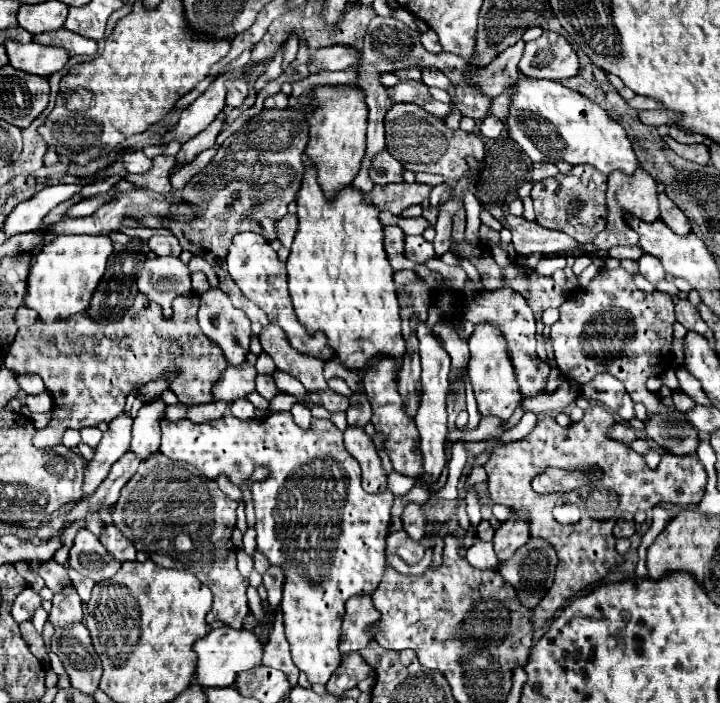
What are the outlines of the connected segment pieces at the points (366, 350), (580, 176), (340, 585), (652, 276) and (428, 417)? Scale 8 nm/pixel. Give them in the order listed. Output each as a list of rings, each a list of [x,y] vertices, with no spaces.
[[[308,162],[296,194],[296,208],[298,230],[286,268],[298,320],[310,334],[322,330],[350,370],[360,370],[376,354],[400,360],[406,342],[400,330],[400,304],[392,282],[394,270],[384,254],[384,234],[376,206],[366,202],[364,192],[354,186],[344,186],[328,200],[316,180],[316,166]]]
[[[580,164],[574,166],[568,174],[558,174],[552,178],[544,178],[534,184],[532,188],[534,212],[536,222],[540,226],[560,230],[580,244],[588,244],[594,240],[598,232],[604,230],[608,224],[608,206],[606,206],[606,174],[588,166]]]
[[[270,412],[264,418],[252,418],[252,420],[240,420],[236,416],[222,416],[214,422],[206,422],[206,424],[196,424],[188,418],[182,418],[178,422],[168,422],[162,420],[162,444],[160,444],[160,452],[164,456],[168,456],[174,462],[186,462],[194,468],[198,468],[202,474],[206,474],[212,480],[218,480],[220,474],[224,474],[232,484],[236,486],[244,486],[250,476],[254,466],[268,466],[270,468],[270,478],[264,482],[254,482],[250,492],[252,492],[252,500],[254,500],[254,508],[256,508],[256,542],[258,542],[258,552],[262,552],[268,562],[272,566],[280,566],[284,572],[284,594],[282,594],[282,616],[284,616],[284,626],[286,626],[286,638],[290,642],[290,650],[292,650],[292,660],[294,664],[306,674],[308,682],[316,682],[316,684],[326,684],[330,674],[338,668],[340,664],[340,652],[338,652],[338,640],[340,640],[340,624],[342,624],[342,616],[344,616],[344,604],[348,598],[352,596],[366,596],[372,594],[378,586],[378,582],[382,580],[382,572],[384,572],[384,564],[386,564],[386,536],[390,532],[390,510],[394,504],[394,494],[390,490],[384,490],[384,494],[368,494],[362,484],[360,484],[360,466],[358,462],[346,452],[344,444],[342,444],[342,432],[330,422],[330,420],[322,420],[322,418],[314,418],[312,420],[312,428],[310,430],[302,430],[300,426],[296,426],[296,422],[292,420],[290,412]]]
[[[644,254],[644,256],[638,260],[638,268],[640,268],[640,274],[642,274],[646,280],[650,280],[652,284],[660,282],[660,280],[666,276],[666,272],[664,272],[664,268],[662,268],[662,262],[660,262],[656,256],[652,256],[652,254]]]
[[[426,322],[418,324],[418,340],[420,340],[420,358],[422,358],[422,400],[416,412],[416,426],[420,432],[420,448],[424,456],[424,480],[436,480],[444,470],[444,440],[448,434],[446,424],[446,398],[448,398],[448,374],[450,374],[450,356],[436,338],[436,334],[428,328]]]

